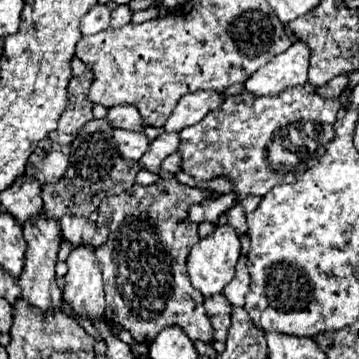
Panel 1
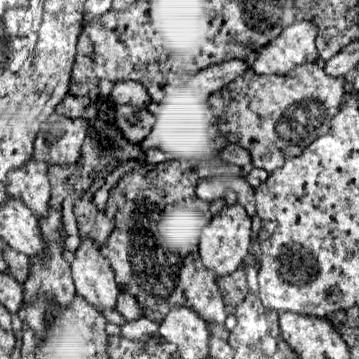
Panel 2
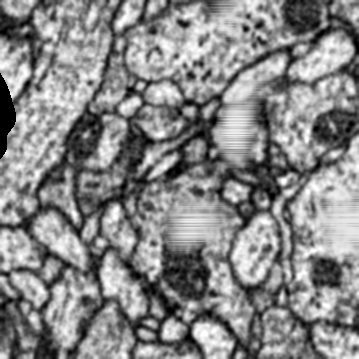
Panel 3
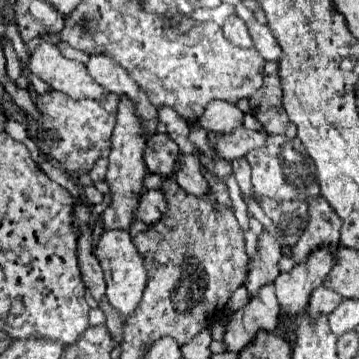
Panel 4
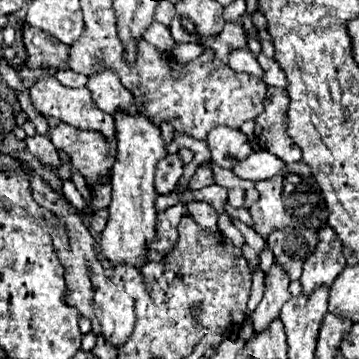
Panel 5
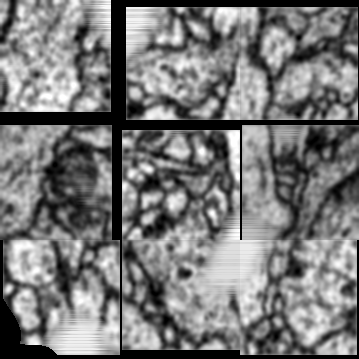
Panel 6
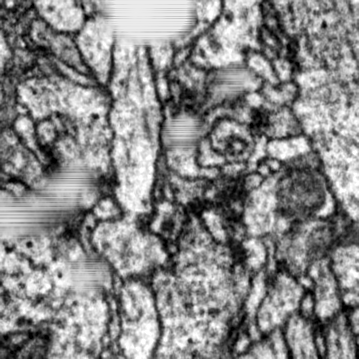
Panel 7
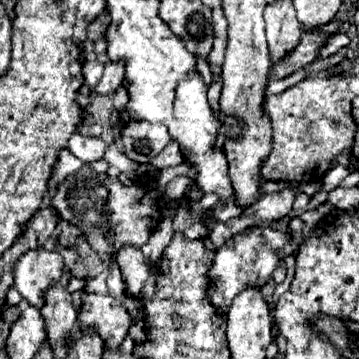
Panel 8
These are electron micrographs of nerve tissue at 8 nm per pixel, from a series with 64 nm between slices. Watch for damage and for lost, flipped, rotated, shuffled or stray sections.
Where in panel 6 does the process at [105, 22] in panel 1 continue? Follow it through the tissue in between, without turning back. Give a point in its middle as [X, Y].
[90, 39]

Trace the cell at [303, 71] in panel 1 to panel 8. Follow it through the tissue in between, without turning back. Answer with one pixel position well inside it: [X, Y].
[313, 123]

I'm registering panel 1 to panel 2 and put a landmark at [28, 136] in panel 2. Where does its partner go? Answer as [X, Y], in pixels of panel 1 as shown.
[19, 159]

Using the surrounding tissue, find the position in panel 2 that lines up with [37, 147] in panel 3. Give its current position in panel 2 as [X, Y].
[4, 151]

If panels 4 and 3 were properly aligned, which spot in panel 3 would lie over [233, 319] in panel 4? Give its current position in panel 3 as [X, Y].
[141, 299]

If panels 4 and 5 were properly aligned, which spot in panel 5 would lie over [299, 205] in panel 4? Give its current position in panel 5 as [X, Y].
[305, 228]

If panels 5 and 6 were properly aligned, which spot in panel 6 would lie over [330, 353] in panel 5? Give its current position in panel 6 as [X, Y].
[56, 316]

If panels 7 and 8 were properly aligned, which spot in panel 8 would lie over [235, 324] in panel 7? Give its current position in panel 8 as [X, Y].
[151, 324]

